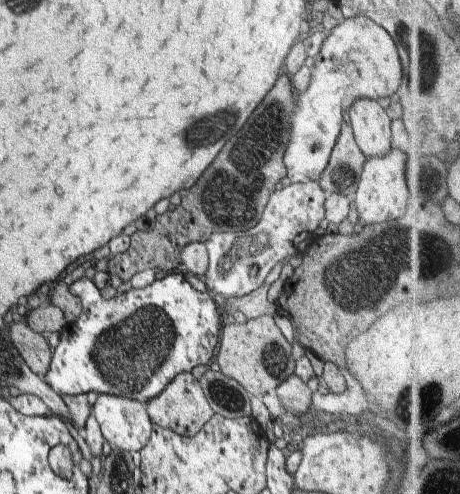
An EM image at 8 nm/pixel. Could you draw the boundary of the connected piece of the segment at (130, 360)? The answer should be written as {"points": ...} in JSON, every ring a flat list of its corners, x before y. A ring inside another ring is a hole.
{"points":[[184,273,168,274,144,289,129,289,112,299,103,299,100,289,86,276,68,288,71,295,81,299,83,311,75,323,66,323,61,329,59,345,52,350,49,371,42,376,43,381,61,397,95,391,129,397,144,404,157,397,179,373,191,372,193,367,210,364,215,359,215,347,222,327,221,312,213,301,213,295,193,289]]}

